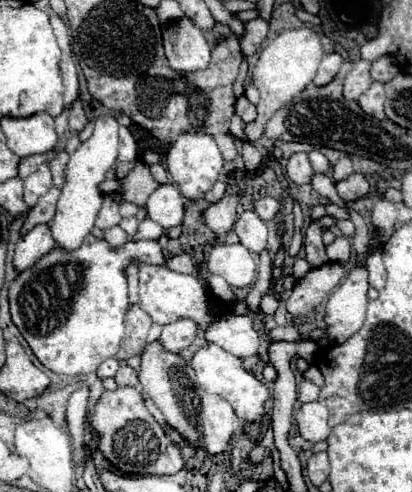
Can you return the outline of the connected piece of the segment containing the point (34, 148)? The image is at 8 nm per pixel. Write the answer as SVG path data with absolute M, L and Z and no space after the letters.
M45 112L29 118L1 118L1 130L7 138L7 146L17 156L45 154L57 144L55 122Z

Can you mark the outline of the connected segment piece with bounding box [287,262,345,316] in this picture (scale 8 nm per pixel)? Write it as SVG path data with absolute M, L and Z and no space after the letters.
M327 262L319 268L311 268L291 290L287 310L293 316L305 316L315 310L345 278L345 266L339 262Z

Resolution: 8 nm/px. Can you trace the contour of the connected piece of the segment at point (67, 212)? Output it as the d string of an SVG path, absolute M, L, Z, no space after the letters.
M105 114L95 120L93 136L83 142L75 154L71 154L69 166L65 170L65 184L61 188L61 198L57 202L57 214L51 220L51 232L57 242L57 246L65 250L75 250L83 242L83 238L93 230L95 218L101 210L103 194L99 192L99 184L105 180L105 174L109 168L113 168L117 158L117 144L119 144L119 122Z

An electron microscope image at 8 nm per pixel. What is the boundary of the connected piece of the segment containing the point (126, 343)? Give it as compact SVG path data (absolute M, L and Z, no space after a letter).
M133 304L133 306L129 306L129 310L125 314L125 326L127 326L127 334L115 356L117 360L127 360L127 358L143 352L143 348L147 346L151 318L139 308L139 304Z

